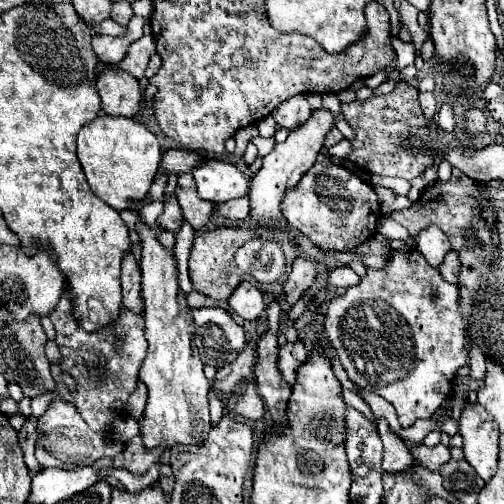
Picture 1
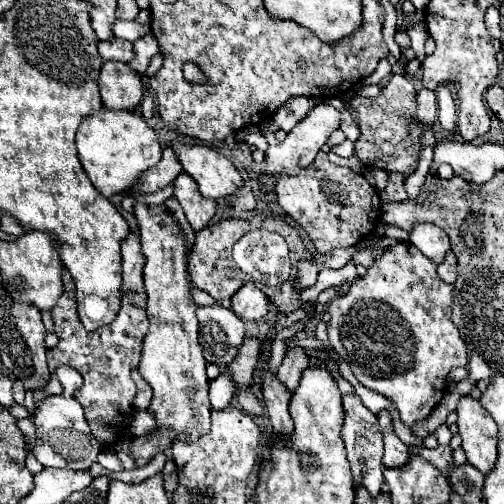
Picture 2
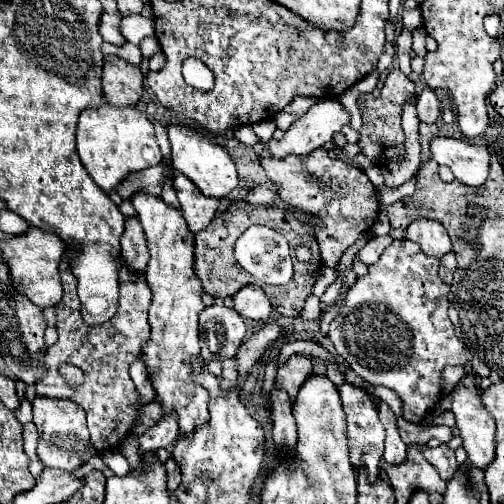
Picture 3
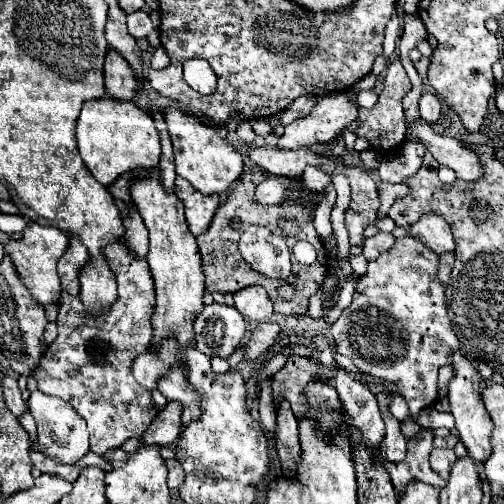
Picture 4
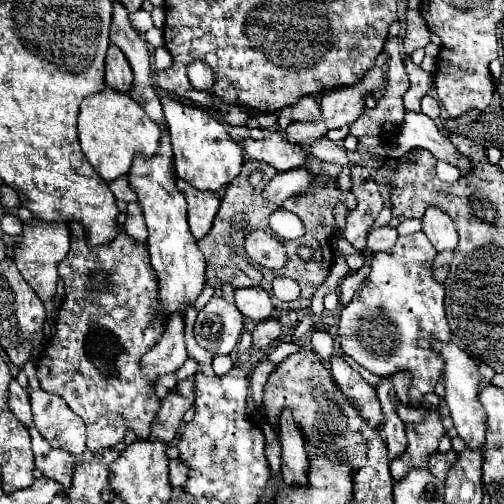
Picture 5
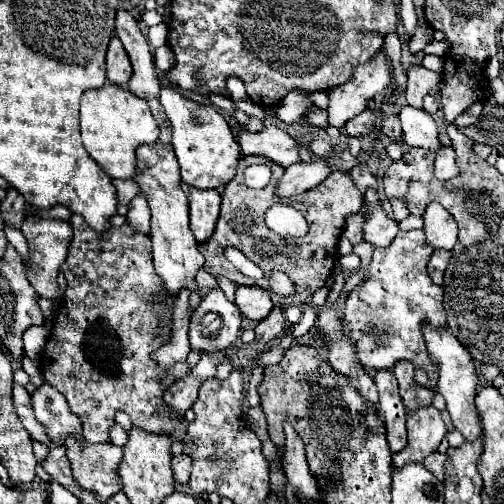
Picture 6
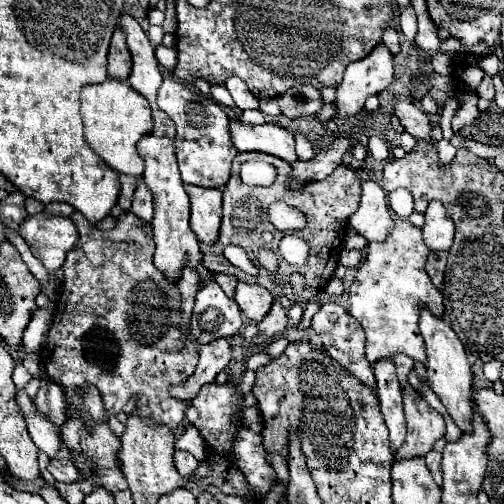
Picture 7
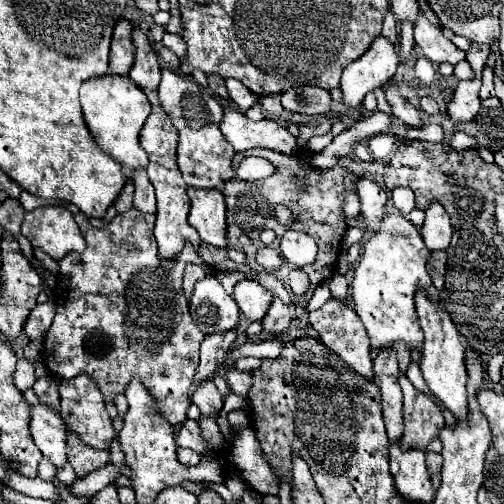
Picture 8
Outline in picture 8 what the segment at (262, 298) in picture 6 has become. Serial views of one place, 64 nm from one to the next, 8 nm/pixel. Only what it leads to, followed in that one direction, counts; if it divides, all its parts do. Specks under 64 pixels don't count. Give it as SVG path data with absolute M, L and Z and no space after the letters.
M240 280L234 288L234 300L248 320L262 320L272 298L272 292L264 290L256 280Z

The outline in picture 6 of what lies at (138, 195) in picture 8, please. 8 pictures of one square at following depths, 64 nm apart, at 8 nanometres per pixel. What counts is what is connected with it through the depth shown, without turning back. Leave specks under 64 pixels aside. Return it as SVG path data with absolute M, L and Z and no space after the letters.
M136 196L130 206L128 206L128 214L126 214L128 222L132 228L136 228L138 232L148 234L148 220L150 220L150 212L148 212L148 200L144 200L142 196Z

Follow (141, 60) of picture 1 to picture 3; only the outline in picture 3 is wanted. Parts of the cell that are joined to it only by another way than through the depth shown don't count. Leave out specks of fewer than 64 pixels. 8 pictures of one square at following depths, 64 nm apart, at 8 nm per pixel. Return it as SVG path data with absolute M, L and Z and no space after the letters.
M150 36L150 38L144 38L140 42L140 50L142 50L142 56L150 58L152 54L156 54L160 50L160 44L158 44L158 40L154 36Z

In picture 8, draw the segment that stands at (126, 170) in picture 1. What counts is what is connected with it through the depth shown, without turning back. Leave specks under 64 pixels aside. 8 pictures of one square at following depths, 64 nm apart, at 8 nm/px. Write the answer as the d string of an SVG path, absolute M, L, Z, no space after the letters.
M116 74L88 78L80 86L80 104L88 128L104 152L108 152L122 166L148 166L148 154L144 154L144 150L140 148L140 130L144 128L144 122L150 116L150 102L136 82L132 82L128 76Z

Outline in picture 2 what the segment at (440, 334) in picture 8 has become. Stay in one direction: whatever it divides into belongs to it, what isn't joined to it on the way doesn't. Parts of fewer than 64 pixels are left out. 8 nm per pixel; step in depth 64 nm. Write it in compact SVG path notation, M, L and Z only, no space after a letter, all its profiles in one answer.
M462 396L458 406L458 428L462 436L462 450L472 466L488 474L496 464L496 422L472 396Z

